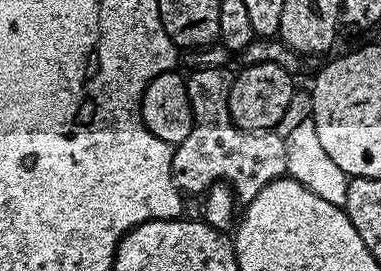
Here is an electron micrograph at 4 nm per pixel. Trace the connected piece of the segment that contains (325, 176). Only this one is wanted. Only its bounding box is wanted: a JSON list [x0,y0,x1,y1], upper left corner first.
[276,90,350,207]

